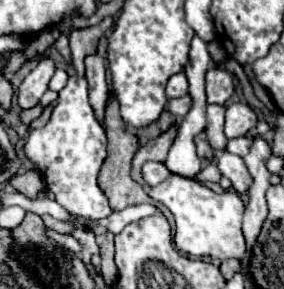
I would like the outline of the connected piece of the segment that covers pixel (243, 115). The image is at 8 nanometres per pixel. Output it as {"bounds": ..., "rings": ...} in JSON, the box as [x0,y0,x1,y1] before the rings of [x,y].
{"bounds":[224,102,256,138],"rings":[[[236,102],[236,104],[228,106],[228,110],[226,110],[226,126],[224,126],[224,134],[228,138],[244,136],[254,126],[256,126],[256,112],[248,104]]]}

